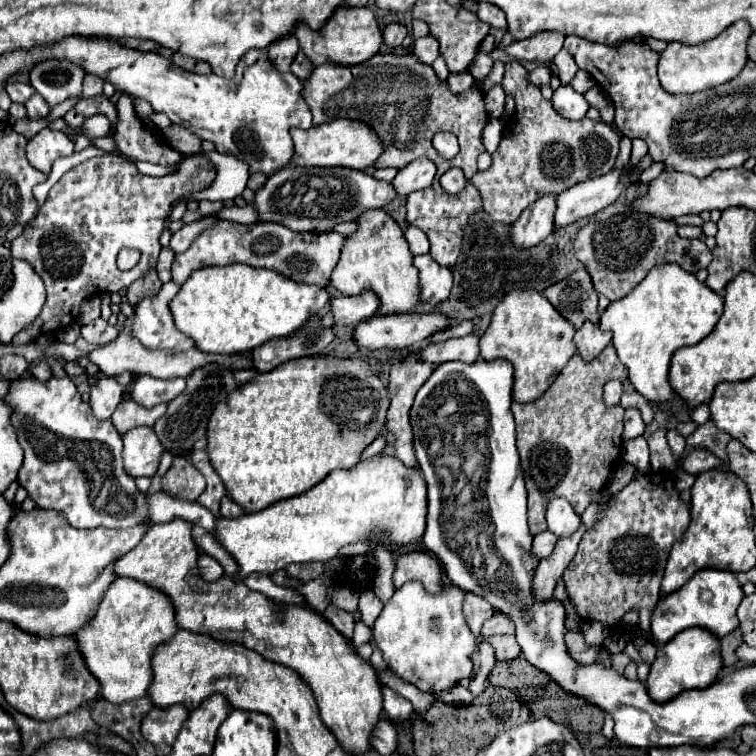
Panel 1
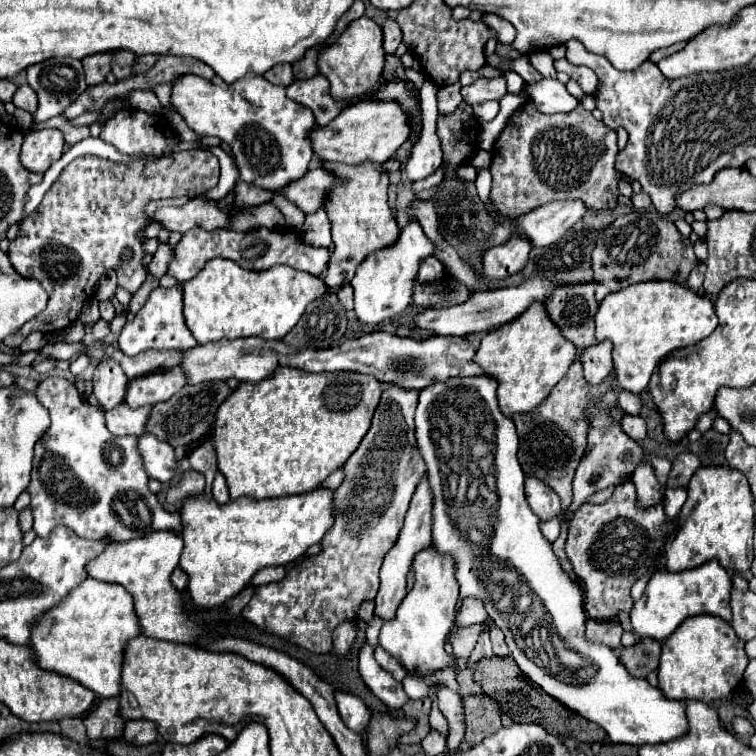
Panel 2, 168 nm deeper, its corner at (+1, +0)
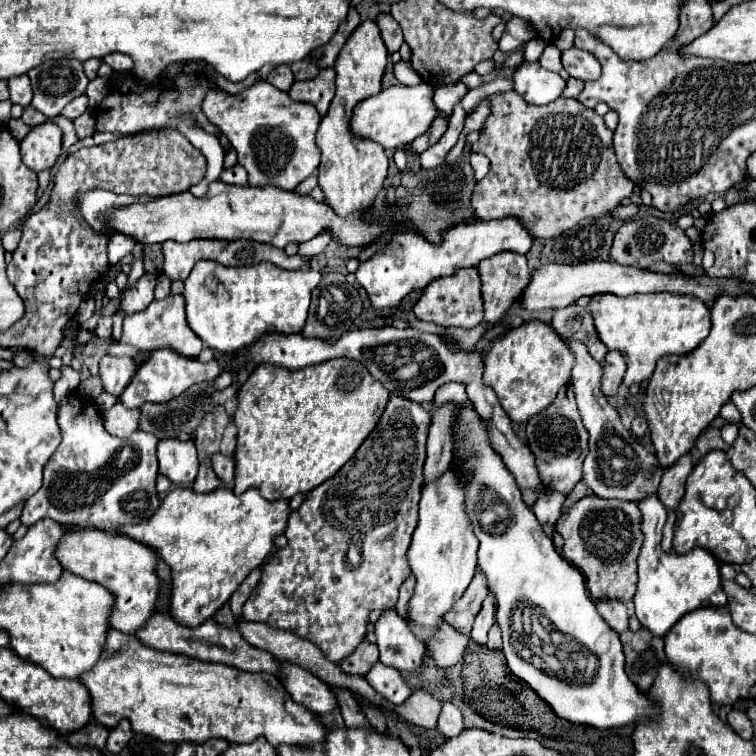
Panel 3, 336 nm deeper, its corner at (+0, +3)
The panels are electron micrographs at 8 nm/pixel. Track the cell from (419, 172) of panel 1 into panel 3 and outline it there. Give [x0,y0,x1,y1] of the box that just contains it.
[419,104,467,168]

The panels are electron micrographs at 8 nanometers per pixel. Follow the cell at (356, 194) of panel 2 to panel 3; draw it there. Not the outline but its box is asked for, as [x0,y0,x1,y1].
[317,20,389,216]

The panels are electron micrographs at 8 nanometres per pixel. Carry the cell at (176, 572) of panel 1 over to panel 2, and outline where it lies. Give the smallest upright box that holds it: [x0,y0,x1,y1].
[88,531,228,645]

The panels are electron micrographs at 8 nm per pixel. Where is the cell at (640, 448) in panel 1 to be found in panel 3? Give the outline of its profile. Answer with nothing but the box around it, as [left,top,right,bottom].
[633,494,725,636]

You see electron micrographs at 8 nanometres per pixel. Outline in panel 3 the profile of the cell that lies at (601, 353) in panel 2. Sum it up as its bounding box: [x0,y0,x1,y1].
[601,350,625,396]

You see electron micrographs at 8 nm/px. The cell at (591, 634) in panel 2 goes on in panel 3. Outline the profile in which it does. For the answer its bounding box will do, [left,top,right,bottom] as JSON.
[597,600,629,634]

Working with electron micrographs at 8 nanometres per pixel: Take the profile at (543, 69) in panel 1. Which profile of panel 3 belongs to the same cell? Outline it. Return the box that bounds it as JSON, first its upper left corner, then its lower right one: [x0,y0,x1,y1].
[563,46,601,82]

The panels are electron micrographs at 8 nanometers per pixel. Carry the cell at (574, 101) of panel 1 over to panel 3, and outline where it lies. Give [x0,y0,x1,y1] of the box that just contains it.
[513,60,565,104]

